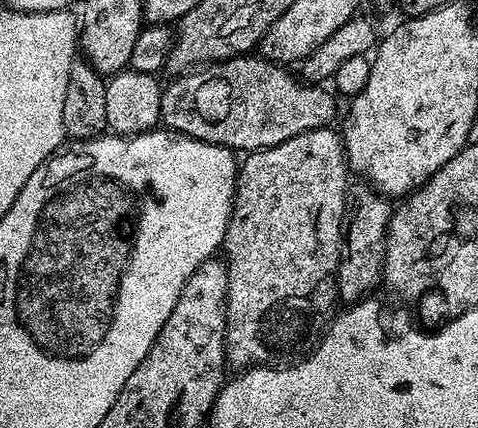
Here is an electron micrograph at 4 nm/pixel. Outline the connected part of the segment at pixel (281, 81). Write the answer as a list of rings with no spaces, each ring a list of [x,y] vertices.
[[[244,54],[176,75],[159,93],[162,123],[176,134],[192,136],[194,140],[203,140],[207,144],[222,144],[224,148],[243,151],[243,154],[272,148],[281,142],[289,142],[289,138],[297,138],[297,134],[328,127],[335,116],[336,93],[326,92],[323,89],[326,87],[299,78],[294,80],[287,72],[290,71],[284,65],[266,60],[262,54]]]

